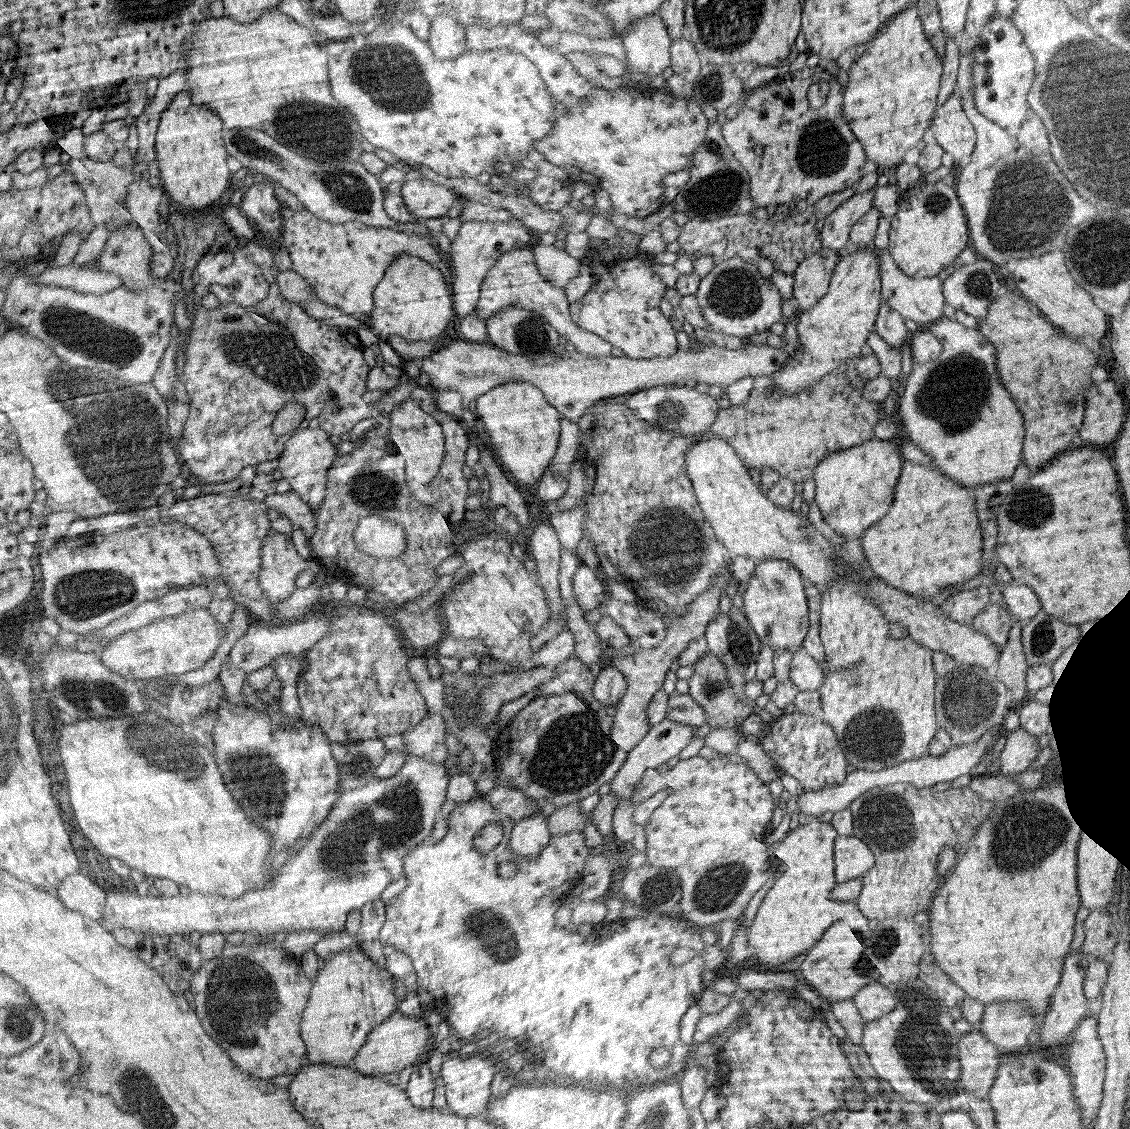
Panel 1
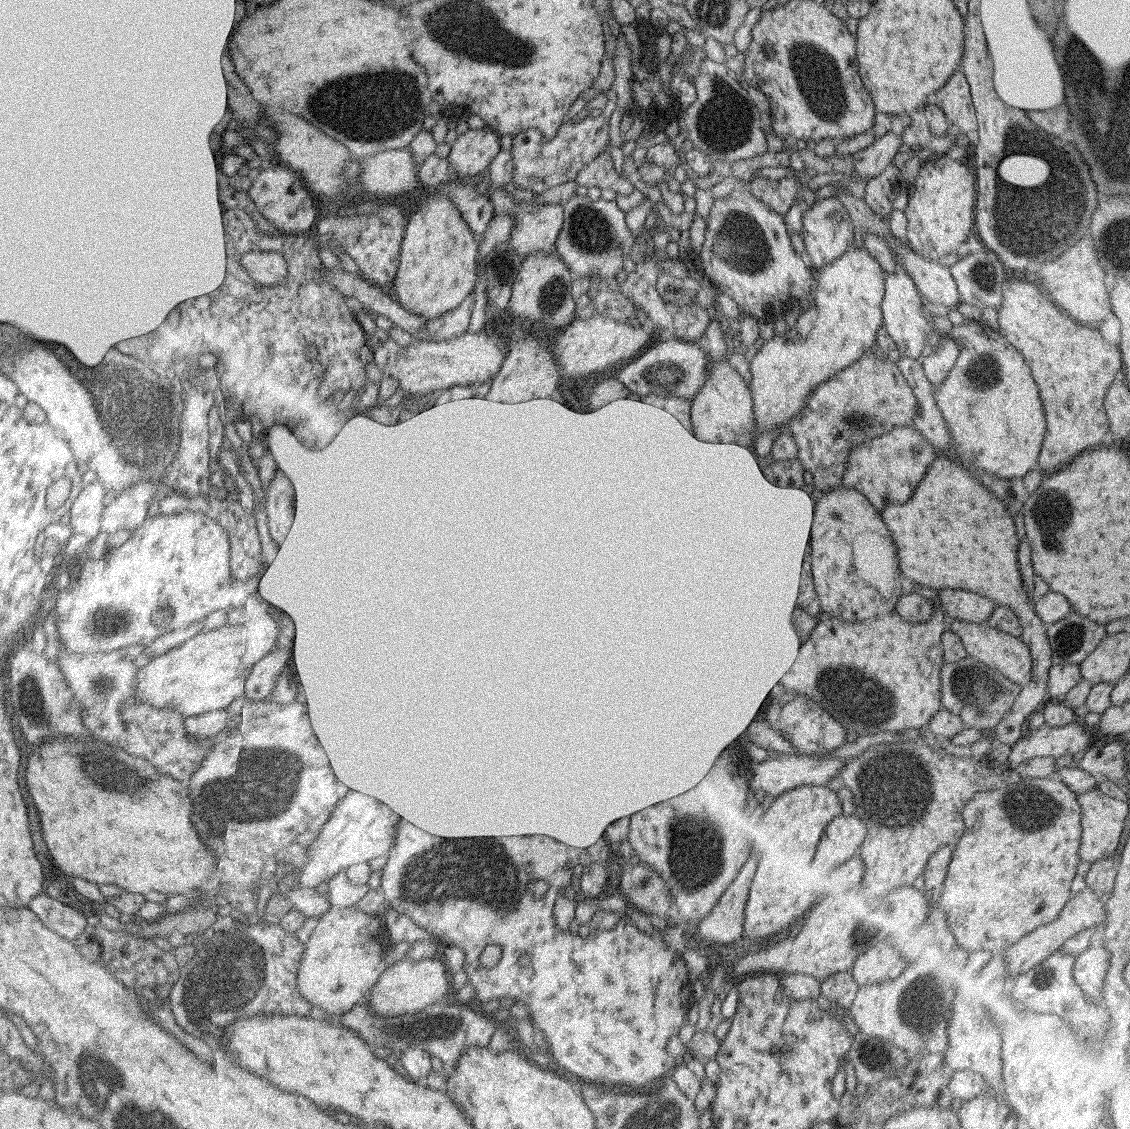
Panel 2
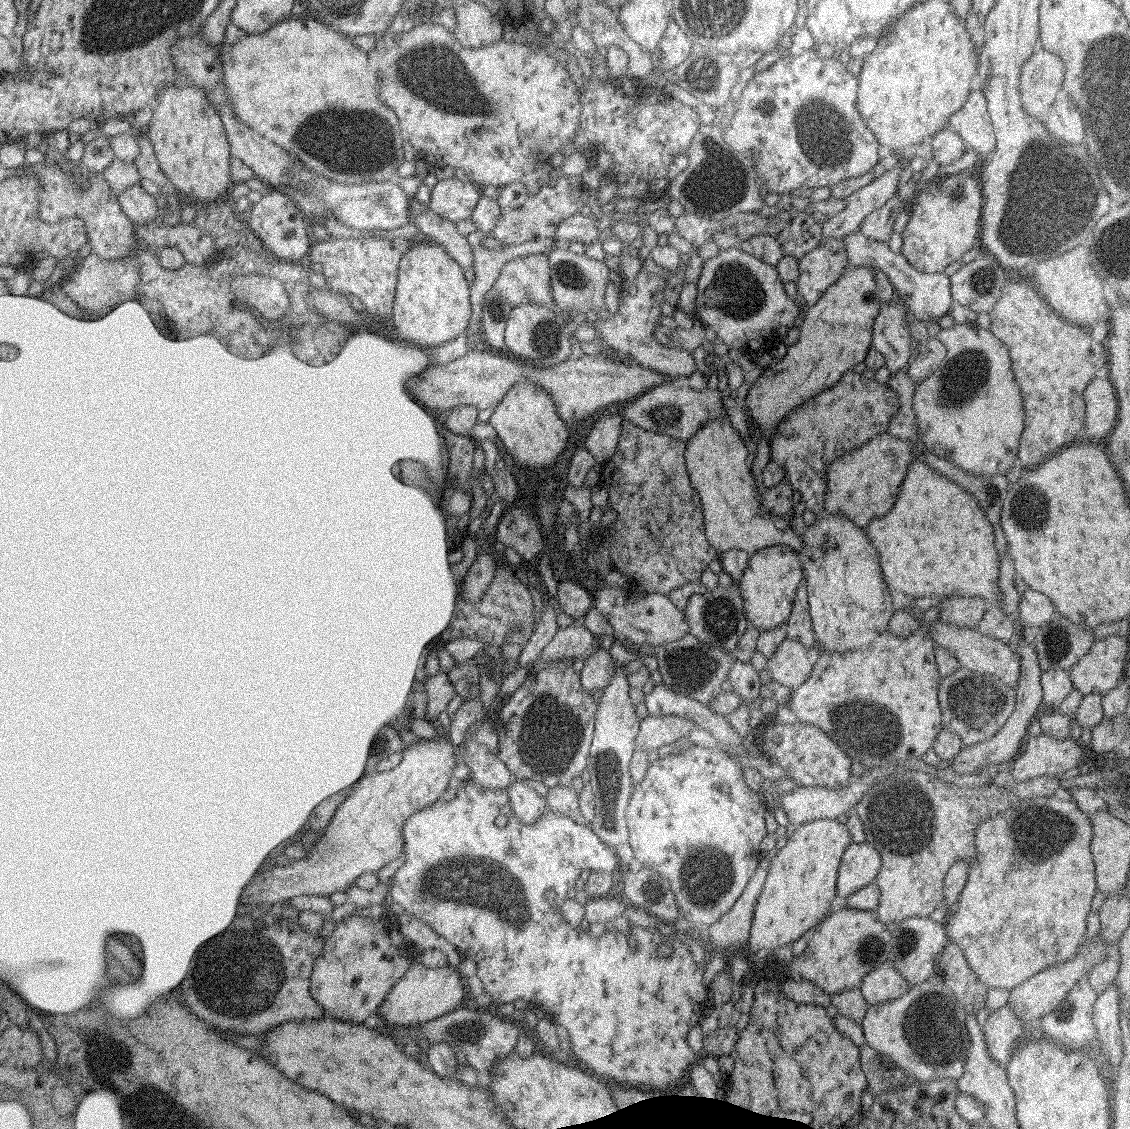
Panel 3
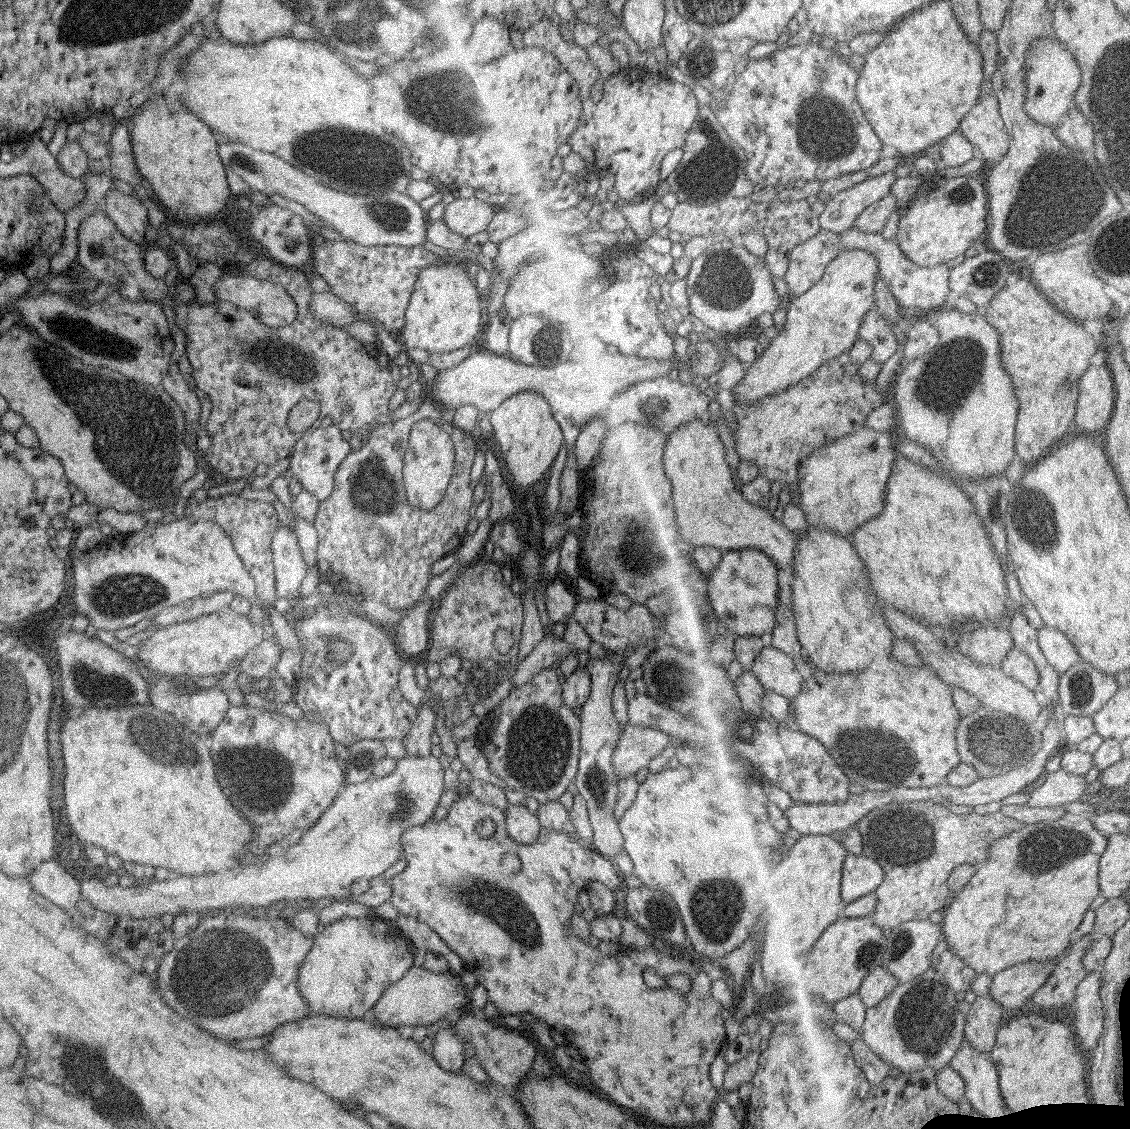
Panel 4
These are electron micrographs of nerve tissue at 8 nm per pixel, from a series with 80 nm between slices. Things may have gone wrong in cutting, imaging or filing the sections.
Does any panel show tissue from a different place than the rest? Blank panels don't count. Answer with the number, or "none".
none

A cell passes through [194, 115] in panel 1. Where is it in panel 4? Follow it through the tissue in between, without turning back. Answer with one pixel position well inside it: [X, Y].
[175, 154]

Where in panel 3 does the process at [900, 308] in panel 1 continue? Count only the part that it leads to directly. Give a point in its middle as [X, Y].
[929, 296]

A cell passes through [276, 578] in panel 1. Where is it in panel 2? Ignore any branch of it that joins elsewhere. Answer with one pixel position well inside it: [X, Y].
[280, 497]

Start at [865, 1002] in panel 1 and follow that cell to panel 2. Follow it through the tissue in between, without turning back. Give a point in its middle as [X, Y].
[880, 964]

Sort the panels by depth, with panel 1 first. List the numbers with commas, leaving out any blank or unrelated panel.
1, 4, 3, 2

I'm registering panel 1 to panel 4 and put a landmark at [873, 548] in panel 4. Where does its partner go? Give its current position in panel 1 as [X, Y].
[884, 540]

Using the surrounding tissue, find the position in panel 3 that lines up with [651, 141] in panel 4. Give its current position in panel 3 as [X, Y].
[649, 153]

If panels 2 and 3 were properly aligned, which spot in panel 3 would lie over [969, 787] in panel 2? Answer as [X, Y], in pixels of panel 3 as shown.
[978, 809]

